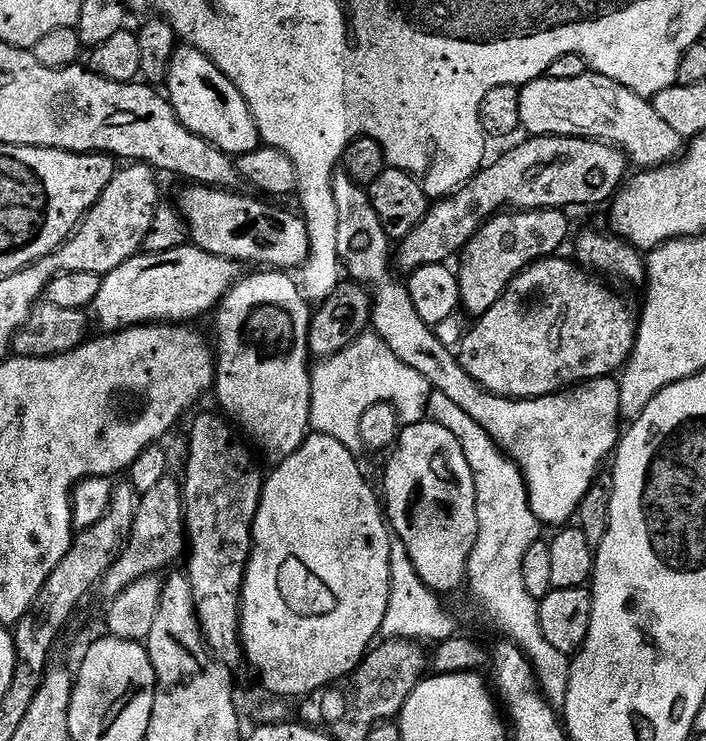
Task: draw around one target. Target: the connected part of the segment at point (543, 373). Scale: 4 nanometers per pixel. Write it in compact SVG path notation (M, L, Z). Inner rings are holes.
M549 258L546 260L537 260L534 264L529 264L523 272L517 274L506 286L502 298L494 302L490 310L486 310L484 316L475 321L476 324L467 329L464 339L458 345L458 359L462 370L474 378L486 389L487 392L493 392L495 396L506 396L509 398L531 398L533 396L551 396L553 392L563 392L565 388L571 388L577 384L583 384L586 380L602 380L619 373L627 364L628 359L632 357L632 351L636 345L636 334L638 331L638 312L632 309L622 297L616 292L611 292L607 288L609 285L603 279L597 278L593 273L583 269L579 264L571 259L560 260L561 258Z

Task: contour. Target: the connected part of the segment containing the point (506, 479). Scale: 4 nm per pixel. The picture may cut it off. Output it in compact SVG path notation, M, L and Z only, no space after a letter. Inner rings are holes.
M449 407L447 411L433 411L430 419L433 424L450 430L450 434L458 438L462 454L466 454L466 462L470 462L476 491L478 538L468 556L467 591L472 591L473 598L484 607L485 614L508 635L505 637L524 651L524 656L536 672L540 691L549 704L557 710L563 709L567 691L570 690L572 660L562 654L562 650L550 646L550 641L542 634L542 622L538 622L540 605L530 598L522 578L522 558L542 536L542 525L528 501L524 475L520 467L493 442L490 434L482 430L470 414L466 414L466 410Z

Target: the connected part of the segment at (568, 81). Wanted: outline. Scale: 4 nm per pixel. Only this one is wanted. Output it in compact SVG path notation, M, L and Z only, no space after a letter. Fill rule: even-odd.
M591 70L582 78L541 78L523 85L520 88L520 126L528 136L584 136L587 140L614 144L640 170L658 168L677 159L682 152L682 137L663 120L658 110L654 110L651 99L634 94L626 86Z

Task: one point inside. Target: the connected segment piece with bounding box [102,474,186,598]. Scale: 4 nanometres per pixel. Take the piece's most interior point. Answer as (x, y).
(158, 537)

